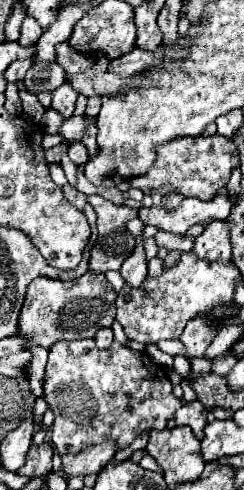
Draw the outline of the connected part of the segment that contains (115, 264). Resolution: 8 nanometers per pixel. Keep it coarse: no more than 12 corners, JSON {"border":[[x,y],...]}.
{"border":[[88,196],[98,240],[88,272],[118,270],[134,250],[136,210]]}

